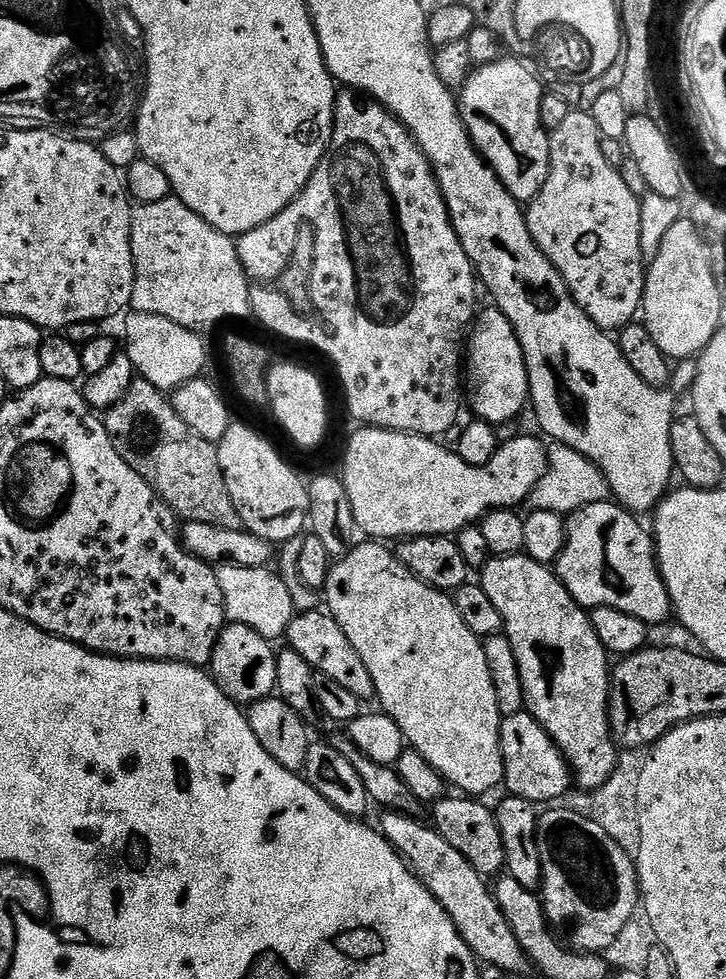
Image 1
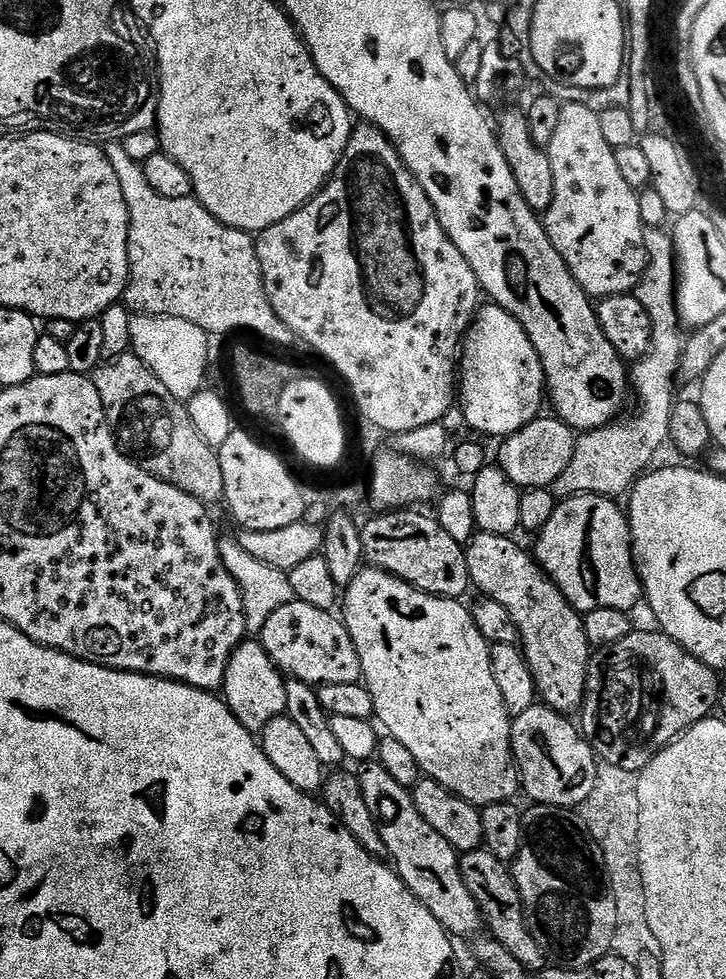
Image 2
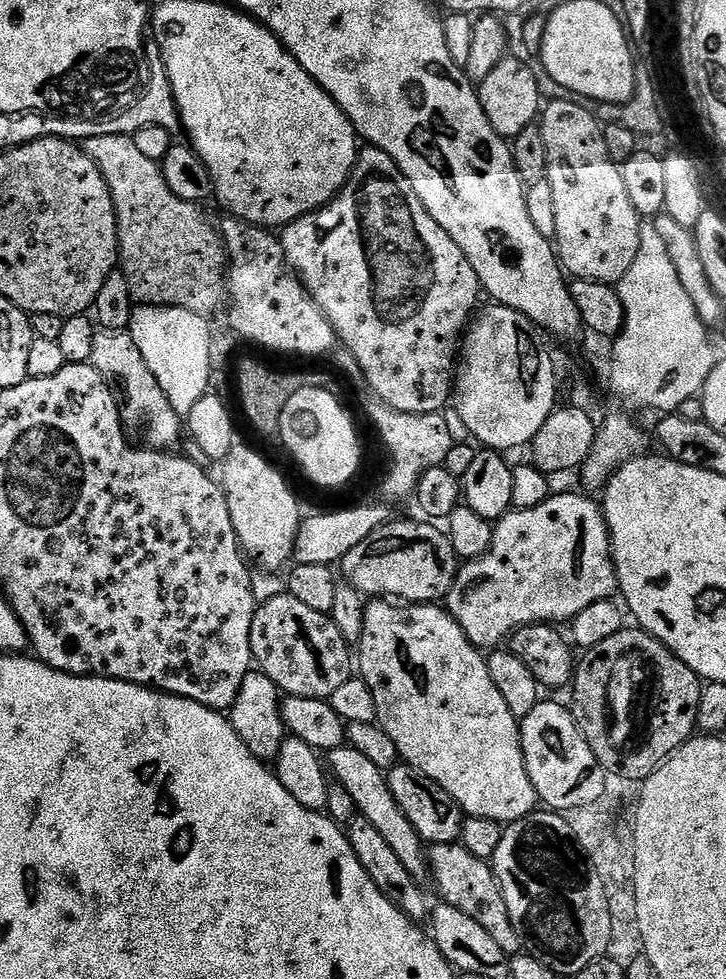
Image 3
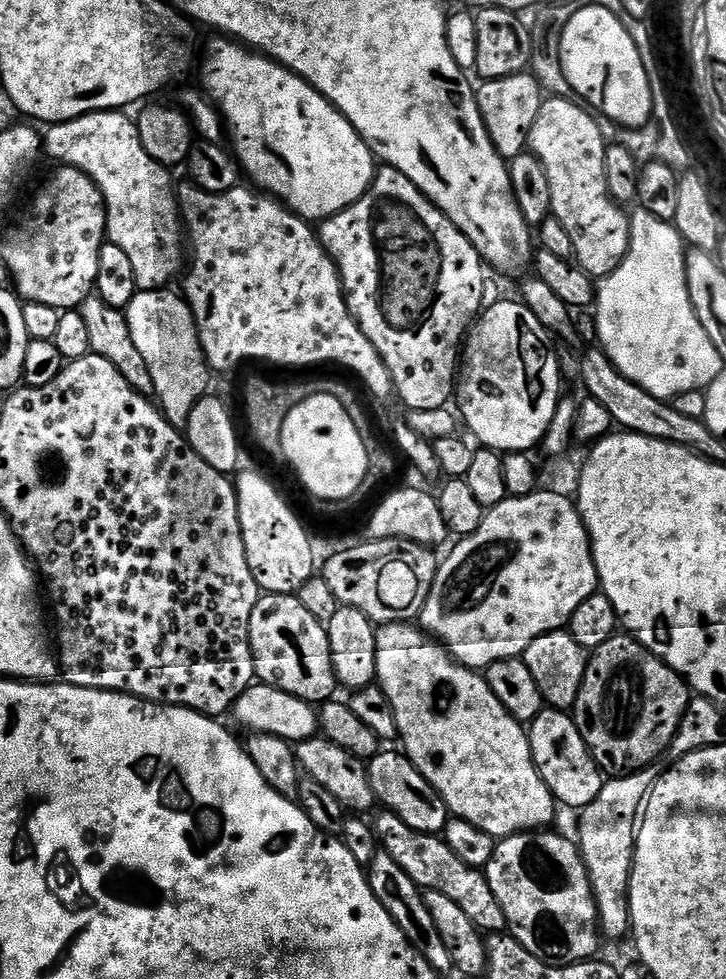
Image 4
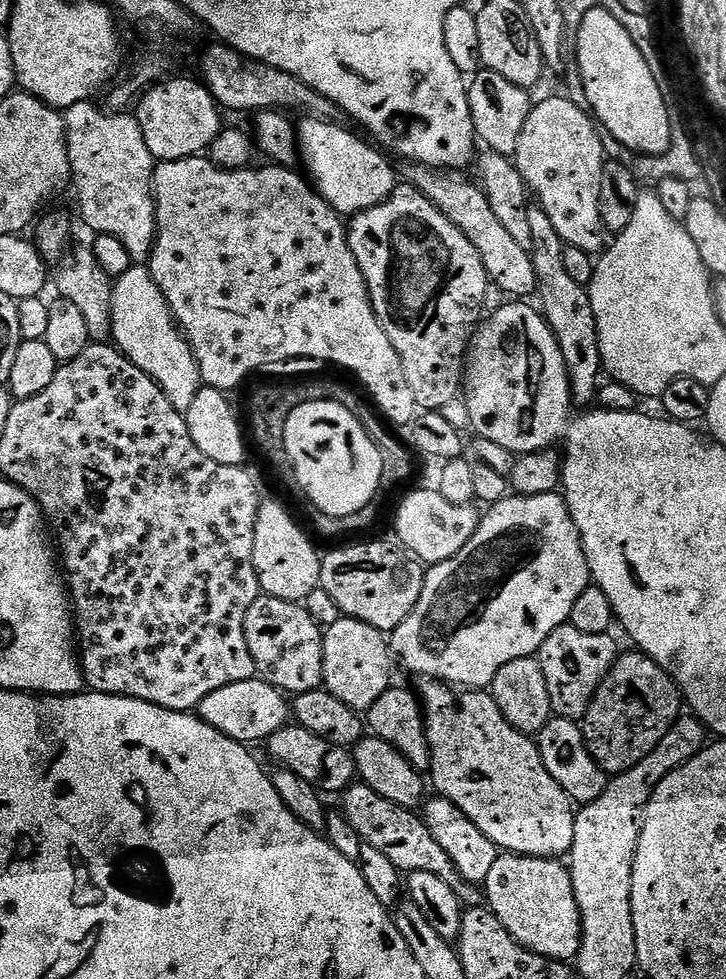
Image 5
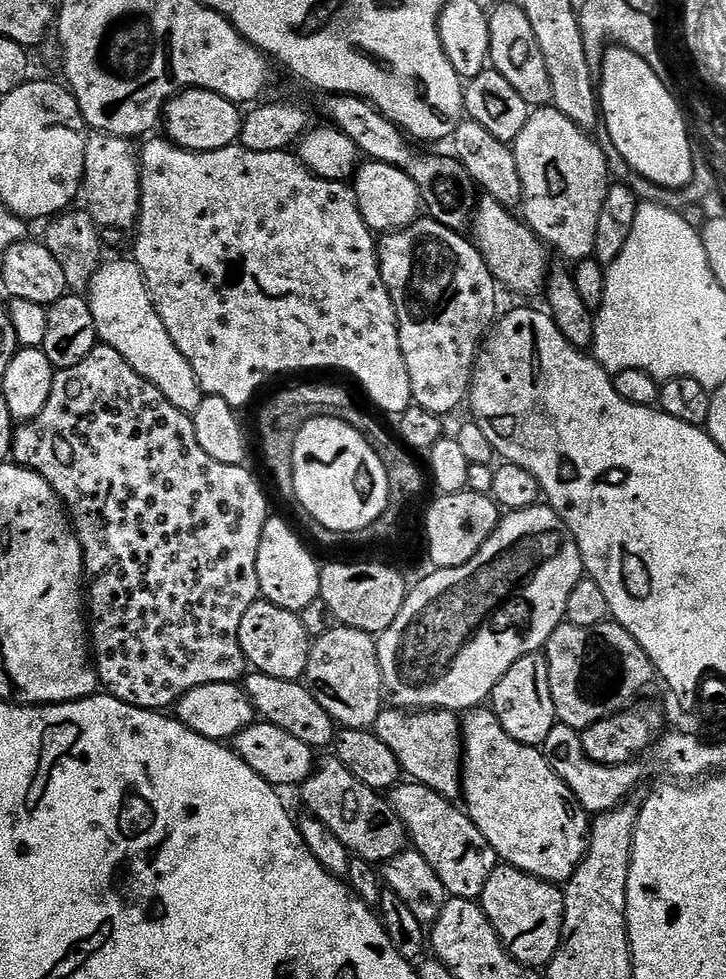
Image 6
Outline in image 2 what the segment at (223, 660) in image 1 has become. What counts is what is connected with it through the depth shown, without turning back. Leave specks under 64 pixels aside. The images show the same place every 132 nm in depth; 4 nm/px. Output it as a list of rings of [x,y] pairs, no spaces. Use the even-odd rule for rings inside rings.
[[[246,638],[230,654],[230,662],[226,666],[226,678],[222,689],[222,699],[228,709],[246,726],[246,730],[259,734],[274,722],[274,718],[286,713],[286,677],[276,663],[266,654],[264,645],[259,639]]]

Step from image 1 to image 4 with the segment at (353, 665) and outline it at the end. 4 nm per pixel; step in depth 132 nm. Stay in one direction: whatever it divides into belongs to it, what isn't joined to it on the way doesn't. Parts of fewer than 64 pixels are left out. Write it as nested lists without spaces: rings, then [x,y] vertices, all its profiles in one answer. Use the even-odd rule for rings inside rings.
[[[261,595],[250,614],[248,633],[259,683],[307,700],[313,706],[333,699],[332,691],[338,688],[338,681],[332,665],[328,629],[314,618],[314,614],[307,612],[299,595]]]

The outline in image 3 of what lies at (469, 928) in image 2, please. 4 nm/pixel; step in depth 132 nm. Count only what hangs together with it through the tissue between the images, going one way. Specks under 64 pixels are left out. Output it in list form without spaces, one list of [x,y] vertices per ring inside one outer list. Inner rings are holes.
[[[343,746],[329,751],[326,756],[326,764],[335,783],[346,786],[350,798],[354,798],[357,813],[366,822],[370,822],[370,826],[374,826],[374,830],[378,830],[378,834],[382,834],[382,838],[386,838],[390,850],[394,850],[394,854],[398,854],[402,866],[406,866],[406,870],[416,881],[427,881],[430,869],[425,841],[421,840],[418,830],[414,830],[414,826],[410,826],[406,814],[402,814],[402,806],[398,806],[398,802],[394,802],[394,794],[390,794],[385,772],[378,766],[374,766],[374,762],[370,762],[370,758],[366,758],[366,754],[362,754],[362,750],[354,750],[351,746]]]

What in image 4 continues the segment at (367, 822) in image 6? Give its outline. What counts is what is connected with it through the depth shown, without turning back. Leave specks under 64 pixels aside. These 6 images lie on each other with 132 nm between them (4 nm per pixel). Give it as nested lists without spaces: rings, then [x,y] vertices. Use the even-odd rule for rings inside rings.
[[[380,810],[375,816],[374,827],[379,847],[388,852],[390,858],[394,858],[394,862],[406,870],[406,874],[410,874],[421,890],[437,891],[450,898],[481,933],[500,934],[507,929],[506,914],[502,914],[502,906],[498,906],[498,898],[494,898],[494,890],[490,890],[490,882],[481,869],[466,866],[466,862],[462,862],[462,858],[458,858],[458,854],[454,854],[454,850],[450,850],[439,835],[410,830],[410,826],[406,826],[398,814]]]

